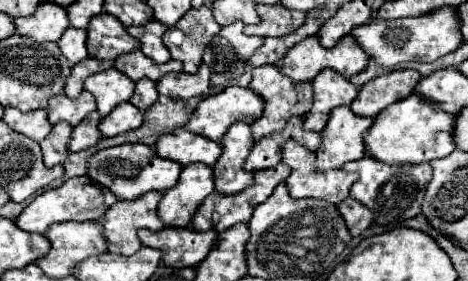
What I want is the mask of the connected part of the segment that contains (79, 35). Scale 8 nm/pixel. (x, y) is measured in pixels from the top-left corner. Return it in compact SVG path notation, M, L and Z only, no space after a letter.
M67 28L63 32L63 36L59 38L59 48L63 52L63 56L71 62L71 64L77 64L81 60L85 60L89 54L87 54L87 46L85 46L85 30L79 30L79 28Z

